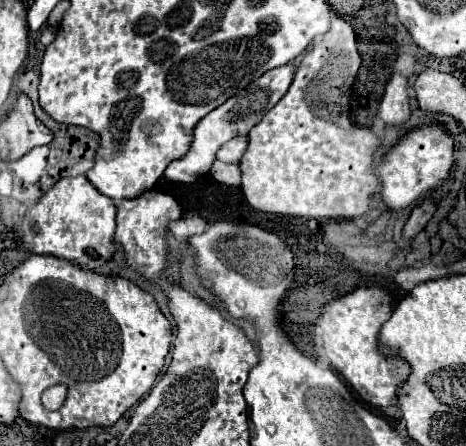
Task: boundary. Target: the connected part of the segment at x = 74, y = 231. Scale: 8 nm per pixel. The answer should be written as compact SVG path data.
M86 176L62 178L38 200L34 208L26 212L22 222L24 244L36 254L54 254L58 258L78 262L82 268L94 270L104 264L114 252L114 218L114 202L108 196L100 194Z

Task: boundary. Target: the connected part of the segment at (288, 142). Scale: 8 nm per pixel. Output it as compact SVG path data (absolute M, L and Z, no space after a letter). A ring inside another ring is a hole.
M334 18L330 30L318 38L312 50L302 58L288 92L248 134L248 150L240 160L240 170L242 192L252 208L270 214L308 218L354 218L368 210L368 204L378 192L378 180L372 176L372 160L380 138L372 132L360 132L350 120L352 82L360 62L354 28L346 20Z

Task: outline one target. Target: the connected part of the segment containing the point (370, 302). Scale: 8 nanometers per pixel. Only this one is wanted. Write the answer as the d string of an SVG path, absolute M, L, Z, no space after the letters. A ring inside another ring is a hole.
M358 288L346 296L328 302L318 318L322 328L324 352L338 374L358 392L358 396L374 406L388 406L396 398L398 386L408 376L408 366L398 358L386 358L376 350L376 338L382 322L386 322L398 304L400 294L386 294L382 288Z

